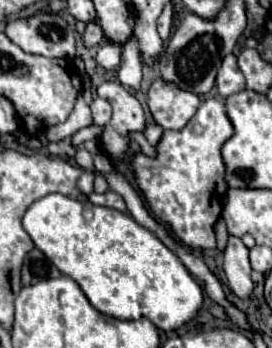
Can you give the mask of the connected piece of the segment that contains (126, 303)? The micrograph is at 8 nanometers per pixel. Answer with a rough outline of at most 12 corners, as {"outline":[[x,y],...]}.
{"outline":[[36,200],[34,246],[118,320],[176,330],[202,288],[130,214]]}

